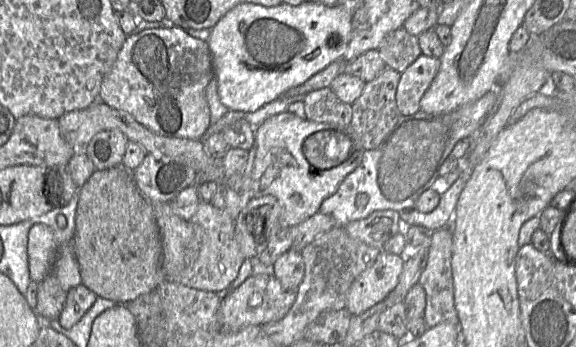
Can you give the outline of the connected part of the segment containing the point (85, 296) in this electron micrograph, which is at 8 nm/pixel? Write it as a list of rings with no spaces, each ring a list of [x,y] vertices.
[[[82,283],[67,292],[64,308],[58,321],[65,329],[72,328],[93,306],[97,295]]]

